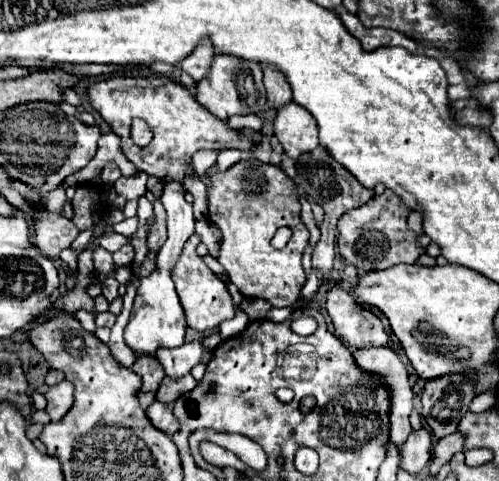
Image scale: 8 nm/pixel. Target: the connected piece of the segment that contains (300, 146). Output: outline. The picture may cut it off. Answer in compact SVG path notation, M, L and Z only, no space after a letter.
M295 102L283 106L277 112L277 116L275 116L275 134L277 134L277 138L279 138L279 142L281 142L283 150L285 150L285 154L289 158L299 158L303 152L311 152L311 150L315 150L319 146L319 136L317 136L319 130L317 130L315 118L303 106L299 106Z

